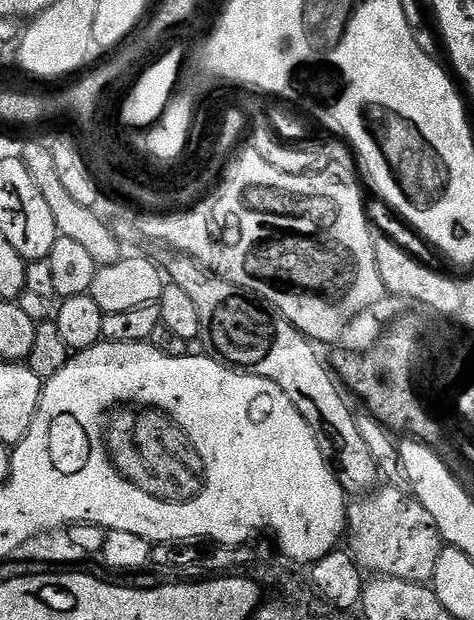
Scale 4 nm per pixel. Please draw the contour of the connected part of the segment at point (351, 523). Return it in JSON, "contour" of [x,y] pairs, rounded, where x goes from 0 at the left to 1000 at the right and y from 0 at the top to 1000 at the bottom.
{"contour":[[[819,781],[812,790],[795,787],[753,802],[736,815],[730,874],[736,874],[732,879],[738,882],[738,892],[770,921],[787,919],[783,923],[787,927],[888,942],[909,940],[916,923],[924,916],[924,897],[932,885],[932,869],[916,845],[916,832],[907,832],[907,826],[899,826],[895,815],[867,795],[850,797],[827,784],[833,782]]]}

